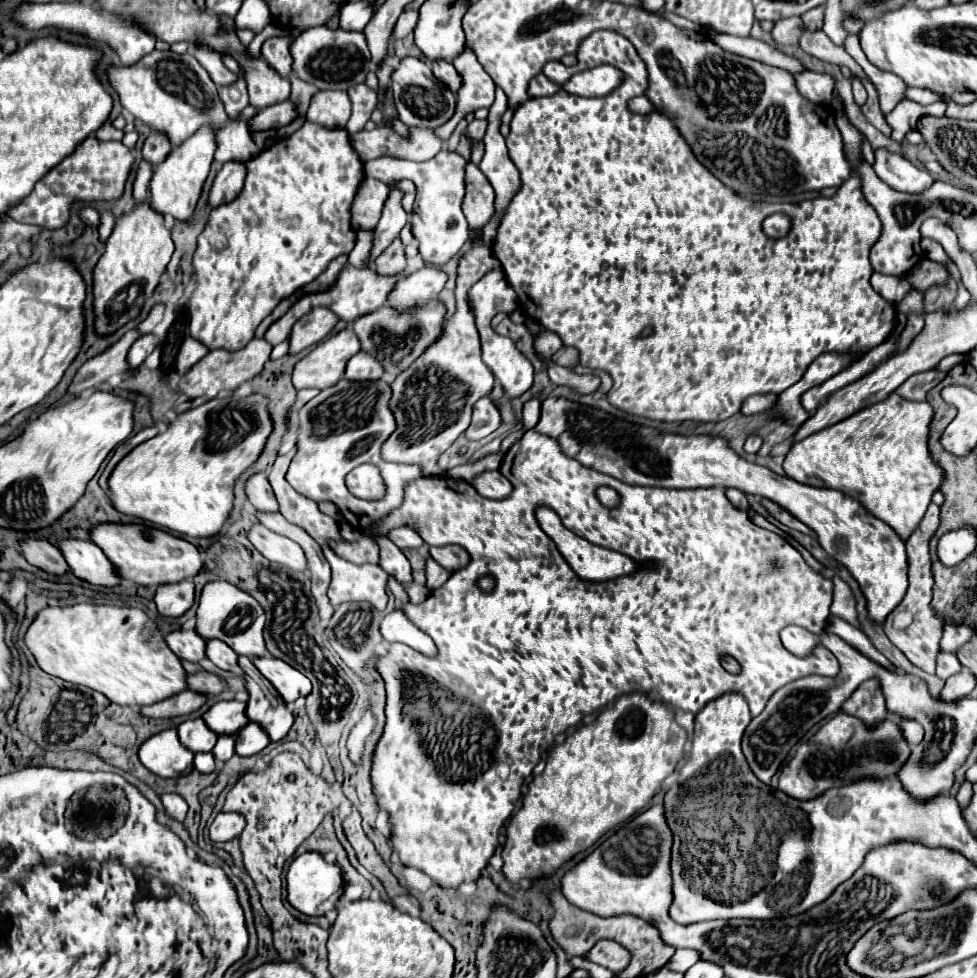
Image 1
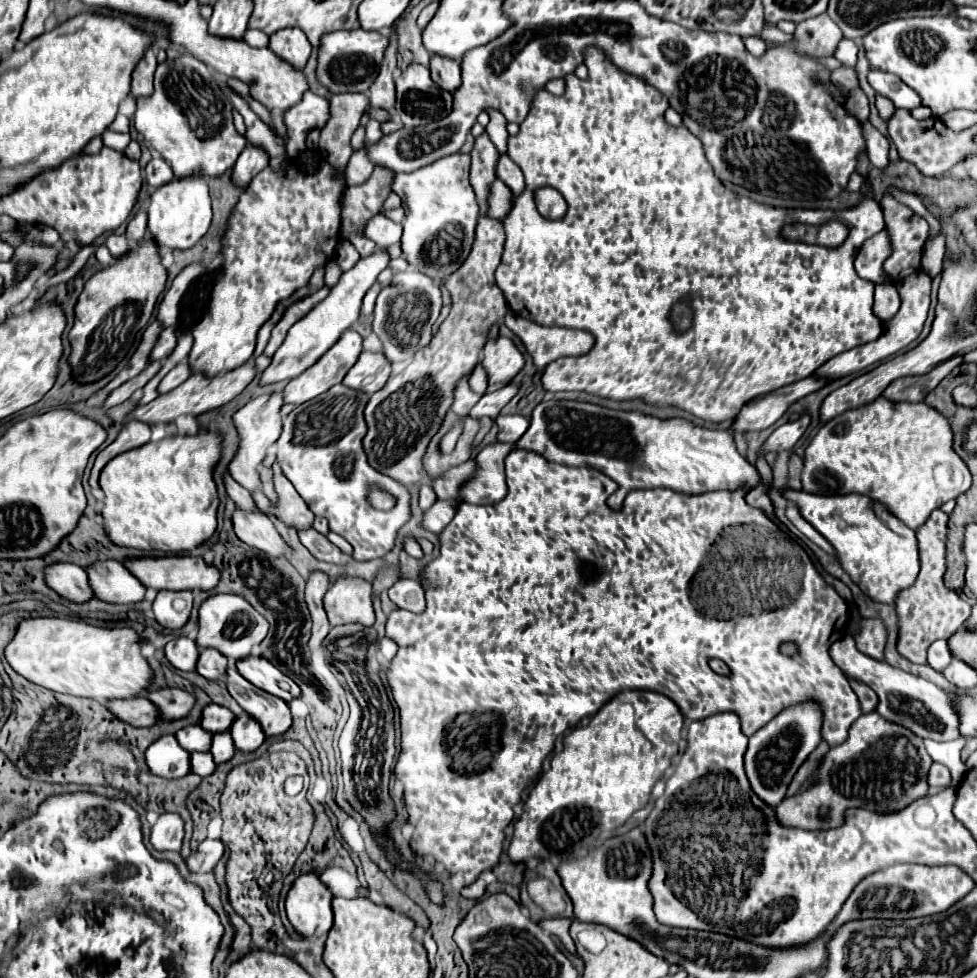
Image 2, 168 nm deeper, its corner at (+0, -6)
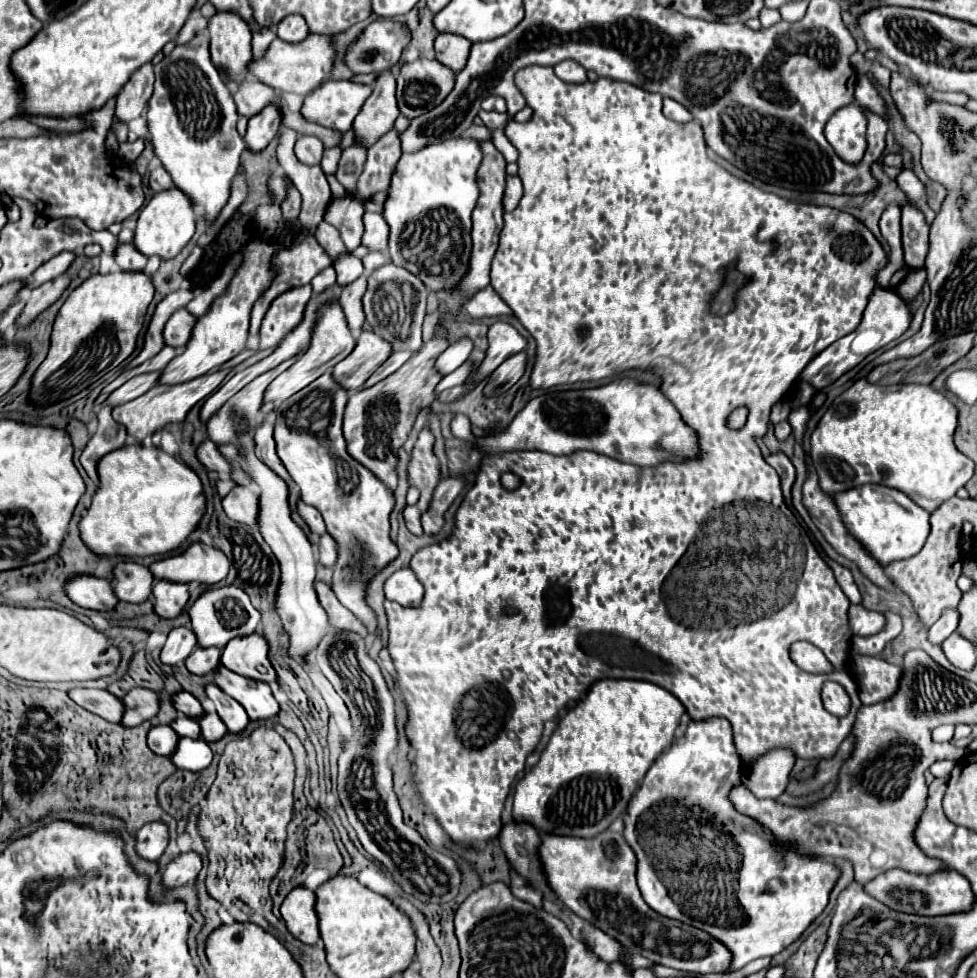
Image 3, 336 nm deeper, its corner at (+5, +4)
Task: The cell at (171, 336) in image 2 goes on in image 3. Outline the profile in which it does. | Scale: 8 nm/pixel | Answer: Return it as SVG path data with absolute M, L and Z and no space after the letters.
M179 309L175 311L167 325L165 325L165 331L163 331L163 339L165 339L165 345L169 347L183 347L187 341L189 341L189 335L191 335L191 329L195 325L195 317L191 317L187 313L187 309Z

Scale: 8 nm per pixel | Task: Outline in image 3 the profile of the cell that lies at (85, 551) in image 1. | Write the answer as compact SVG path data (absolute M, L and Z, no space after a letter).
M121 561L113 567L113 593L119 601L143 603L151 595L153 581L151 571L139 563Z

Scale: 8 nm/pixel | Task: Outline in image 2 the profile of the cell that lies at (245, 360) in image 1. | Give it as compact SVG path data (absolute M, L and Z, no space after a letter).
M250 359L248 363L244 363L242 367L234 369L234 371L228 371L224 375L218 375L218 377L202 377L202 375L190 375L182 385L178 385L174 391L162 395L162 397L156 397L154 401L142 405L142 407L136 407L134 411L130 411L130 415L136 419L136 421L142 421L146 425L158 425L158 423L172 423L176 417L180 415L202 415L202 413L208 413L212 409L218 409L222 405L226 405L228 401L232 401L256 375L256 369L254 369L254 359Z

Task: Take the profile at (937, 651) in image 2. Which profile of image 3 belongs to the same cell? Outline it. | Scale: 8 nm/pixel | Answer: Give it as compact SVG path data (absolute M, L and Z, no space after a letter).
M949 609L941 615L941 619L929 629L927 633L927 639L933 643L933 645L941 645L955 629L957 629L957 623L959 623L959 613L957 609Z

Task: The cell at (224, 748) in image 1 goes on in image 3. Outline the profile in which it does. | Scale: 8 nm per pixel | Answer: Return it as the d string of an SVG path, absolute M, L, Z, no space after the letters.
M211 711L211 713L205 713L205 715L199 719L199 723L201 723L203 739L205 739L207 743L219 741L219 739L223 739L223 735L227 733L227 727L225 727L225 723L219 719L219 715L217 715L215 711Z

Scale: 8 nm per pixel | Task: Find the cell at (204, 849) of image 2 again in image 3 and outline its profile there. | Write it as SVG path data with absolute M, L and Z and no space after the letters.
M197 851L179 853L163 871L163 883L167 887L179 887L189 881L195 881L195 877L201 871L201 855Z

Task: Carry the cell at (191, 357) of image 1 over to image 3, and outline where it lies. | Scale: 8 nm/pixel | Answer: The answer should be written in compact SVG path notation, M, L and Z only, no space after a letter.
M153 371L153 373L143 373L143 375L137 375L133 379L129 379L127 383L123 383L117 391L113 391L109 395L109 399L105 401L105 405L117 407L121 403L137 399L139 395L147 393L151 387L155 387L159 383L159 375L161 375L161 371Z

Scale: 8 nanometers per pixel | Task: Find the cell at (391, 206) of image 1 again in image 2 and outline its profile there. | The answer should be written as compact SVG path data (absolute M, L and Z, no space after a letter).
M376 249L370 257L364 257L356 263L356 267L352 267L350 271L342 273L340 281L336 287L330 289L328 297L324 301L320 301L306 317L302 317L296 325L292 325L292 329L288 331L288 337L284 339L284 345L274 353L272 363L262 371L260 375L260 385L272 385L278 381L290 381L294 377L298 377L302 371L306 371L308 367L312 367L336 341L338 337L352 325L358 321L360 317L360 305L362 305L362 297L366 295L366 291L376 283L376 277L382 269L388 267L388 255L384 249Z

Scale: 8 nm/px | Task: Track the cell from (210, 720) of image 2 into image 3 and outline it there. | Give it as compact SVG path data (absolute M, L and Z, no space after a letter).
M187 691L177 693L177 695L173 697L173 703L177 705L177 711L181 711L181 713L185 713L185 715L189 715L189 717L199 719L199 717L205 715L205 709L203 709L201 701L199 701L195 695L187 693Z

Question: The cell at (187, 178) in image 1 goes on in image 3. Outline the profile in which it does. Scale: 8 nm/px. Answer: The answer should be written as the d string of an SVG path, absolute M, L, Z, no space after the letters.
M171 187L155 193L151 201L141 209L133 245L147 257L159 255L163 259L171 259L189 243L193 233L195 233L195 205L191 197L185 195L179 187Z

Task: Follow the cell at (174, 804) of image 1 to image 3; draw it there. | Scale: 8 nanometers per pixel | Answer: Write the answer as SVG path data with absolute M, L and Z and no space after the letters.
M163 821L147 823L137 833L137 851L143 859L157 861L169 843L169 829Z

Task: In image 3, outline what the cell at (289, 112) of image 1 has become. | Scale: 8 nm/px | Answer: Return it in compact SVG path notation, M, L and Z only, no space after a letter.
M325 81L305 97L301 115L307 121L329 129L349 131L369 93L371 87L367 85L357 85L351 81Z

